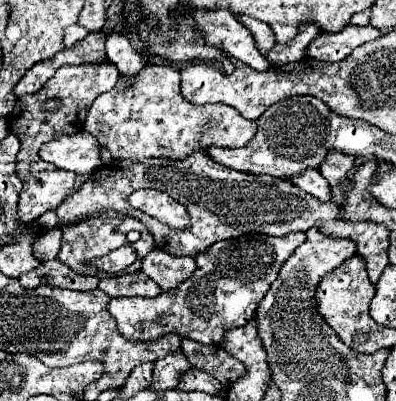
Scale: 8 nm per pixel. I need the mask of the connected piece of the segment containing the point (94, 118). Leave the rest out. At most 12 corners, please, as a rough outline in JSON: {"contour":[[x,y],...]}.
{"contour":[[146,66],[98,96],[86,132],[112,158],[242,148],[256,122],[194,106],[178,70]]}

